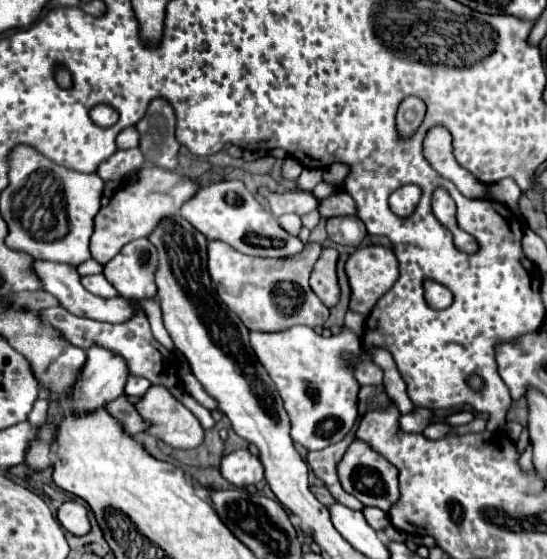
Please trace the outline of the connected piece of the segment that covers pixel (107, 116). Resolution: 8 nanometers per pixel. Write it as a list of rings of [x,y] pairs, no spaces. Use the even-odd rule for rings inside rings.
[[[96,106],[92,110],[92,120],[96,124],[114,124],[118,120],[118,114],[110,106]]]

